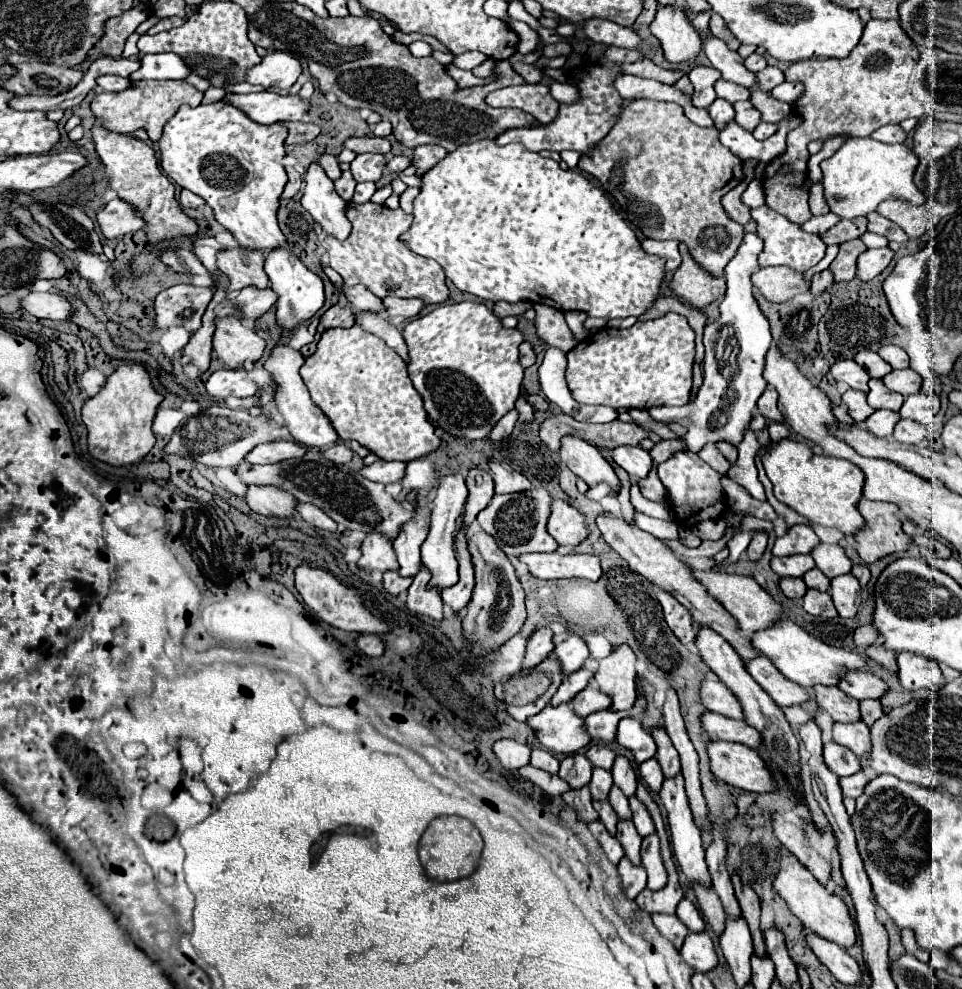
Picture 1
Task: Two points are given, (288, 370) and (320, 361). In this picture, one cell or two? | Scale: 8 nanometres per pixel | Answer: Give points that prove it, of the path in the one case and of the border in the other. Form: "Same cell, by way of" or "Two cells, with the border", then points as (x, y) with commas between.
Two cells, with the border (305, 359), (305, 363), (300, 369), (300, 377), (306, 384), (312, 401), (322, 409), (324, 415), (328, 416)

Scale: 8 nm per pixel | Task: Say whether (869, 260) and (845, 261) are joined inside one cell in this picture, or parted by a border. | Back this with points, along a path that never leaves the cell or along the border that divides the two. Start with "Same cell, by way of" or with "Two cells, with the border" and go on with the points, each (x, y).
Two cells, with the border (855, 278), (858, 257), (862, 253), (864, 253), (864, 251), (867, 251), (867, 248)

